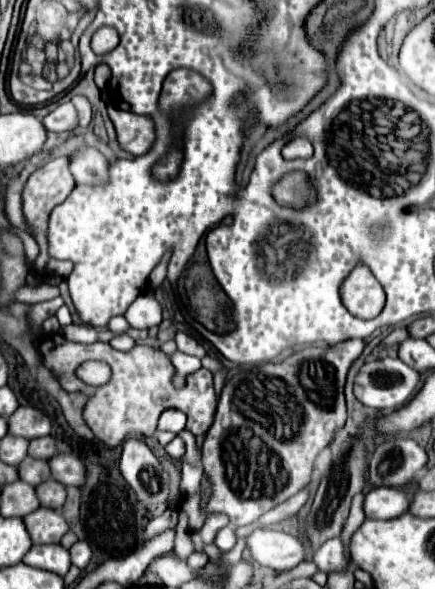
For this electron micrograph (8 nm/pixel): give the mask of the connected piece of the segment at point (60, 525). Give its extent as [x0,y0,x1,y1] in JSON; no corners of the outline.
[24,508,70,544]

